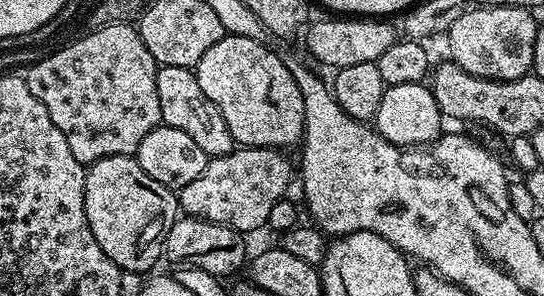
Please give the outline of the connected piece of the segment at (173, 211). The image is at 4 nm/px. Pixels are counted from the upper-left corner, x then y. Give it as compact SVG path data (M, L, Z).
M107 156L86 169L85 211L99 248L109 259L122 272L145 276L157 261L162 261L168 233L179 217L179 198L159 180L151 180L136 157Z

